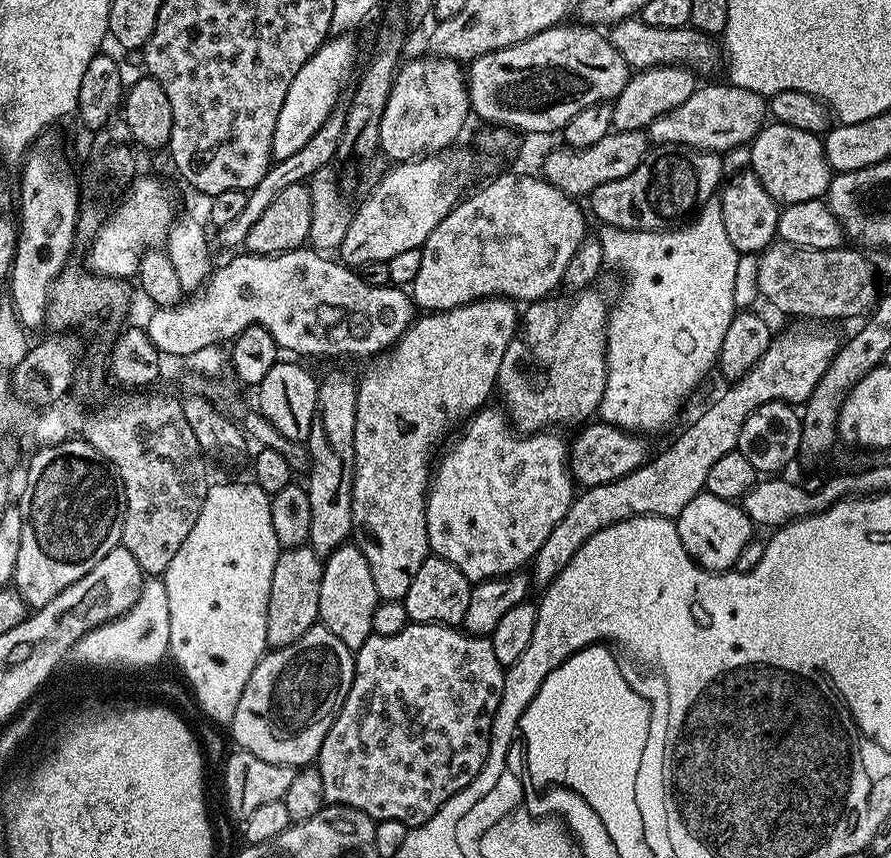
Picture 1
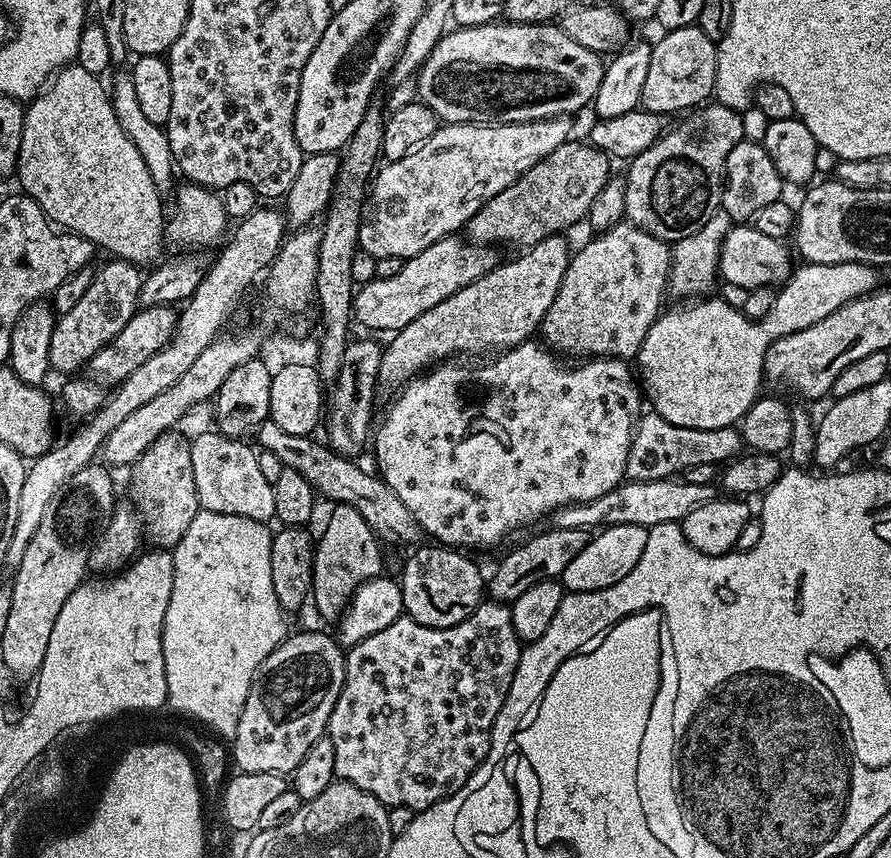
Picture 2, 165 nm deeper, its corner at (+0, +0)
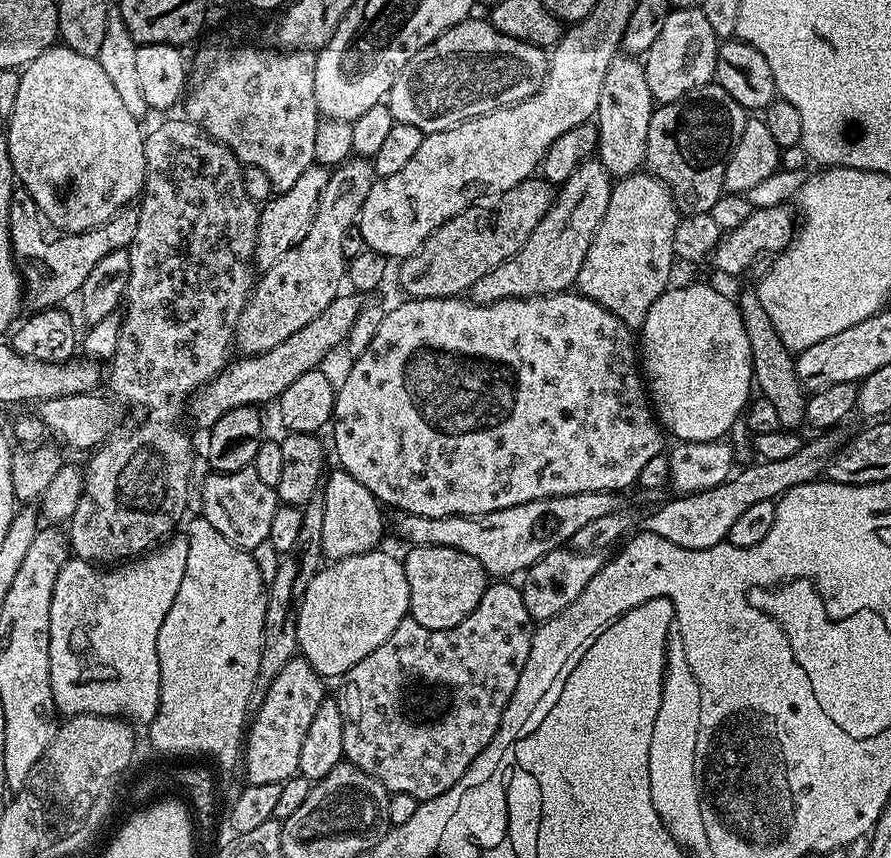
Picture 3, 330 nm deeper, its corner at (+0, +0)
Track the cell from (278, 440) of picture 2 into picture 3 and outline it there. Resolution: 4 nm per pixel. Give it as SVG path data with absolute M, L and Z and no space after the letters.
M579 492L569 496L551 496L545 500L531 500L518 506L510 506L506 510L494 510L481 516L443 516L442 518L426 518L425 516L397 515L396 528L405 540L405 545L421 548L422 546L446 546L454 550L462 550L462 554L470 554L470 558L478 558L485 573L492 578L512 578L512 575L523 573L534 562L538 562L547 552L567 545L582 526L596 521L599 517L617 511L618 498L616 492Z

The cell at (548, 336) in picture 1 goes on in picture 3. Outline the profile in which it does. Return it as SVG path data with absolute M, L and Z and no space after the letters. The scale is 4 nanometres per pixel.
M641 170L619 177L613 183L606 214L600 219L598 230L590 242L590 250L586 250L586 258L582 258L582 270L578 270L575 291L581 296L598 301L603 308L613 312L627 328L643 329L650 306L654 306L656 299L670 286L671 280L668 279L672 276L672 264L677 263L674 250L677 219L676 199L657 176L647 170Z

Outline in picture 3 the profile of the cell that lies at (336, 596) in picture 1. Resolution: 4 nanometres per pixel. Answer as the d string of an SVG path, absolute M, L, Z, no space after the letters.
M329 471L322 484L322 550L324 560L328 562L377 551L384 536L385 509L380 501L349 472L335 471Z

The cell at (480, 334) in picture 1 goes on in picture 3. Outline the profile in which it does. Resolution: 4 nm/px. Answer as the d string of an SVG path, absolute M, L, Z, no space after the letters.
M589 158L570 174L570 178L562 185L554 196L554 203L550 210L534 226L534 234L506 262L502 262L490 274L478 278L474 286L470 289L470 296L475 303L492 304L495 300L514 300L525 296L549 296L551 292L566 292L575 285L578 278L578 270L582 270L582 258L586 258L586 250L590 250L590 242L600 225L600 219L606 214L606 206L610 202L612 193L613 177L608 175L608 171L601 166L599 159Z

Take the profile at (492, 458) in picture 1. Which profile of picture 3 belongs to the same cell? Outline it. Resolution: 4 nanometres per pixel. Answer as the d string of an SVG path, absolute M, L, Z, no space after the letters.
M575 290L566 292L551 292L549 296L525 296L514 300L495 300L492 304L478 304L468 298L457 298L454 296L443 296L442 298L430 298L429 300L418 300L408 298L397 308L388 308L382 318L382 326L378 326L378 334L374 334L374 342L362 350L360 356L351 361L352 369L344 376L344 381L339 381L336 389L336 401L332 411L330 433L332 432L332 444L336 447L336 456L340 459L339 467L349 472L370 494L374 494L381 505L389 509L400 508L401 513L410 516L425 516L426 518L442 518L443 516L481 516L490 514L494 510L506 510L510 506L525 504L531 500L545 500L551 496L569 496L579 492L616 492L620 488L633 487L636 484L638 474L642 474L642 466L650 458L661 455L664 440L660 437L661 425L658 423L655 411L650 407L650 397L646 391L645 381L638 371L638 344L632 341L633 329L627 328L610 310L585 296L581 296Z

